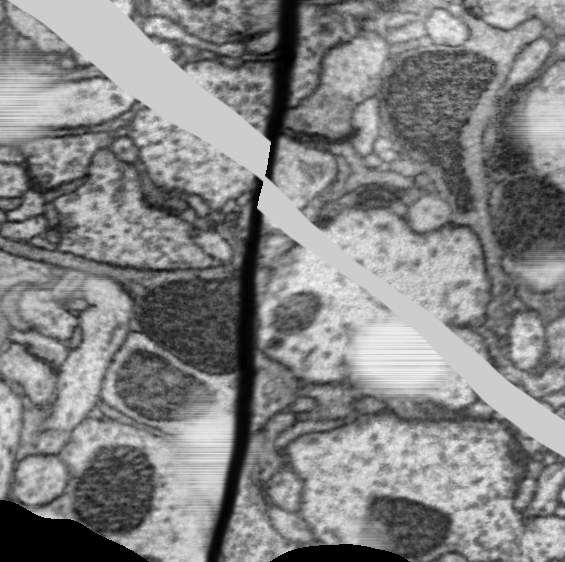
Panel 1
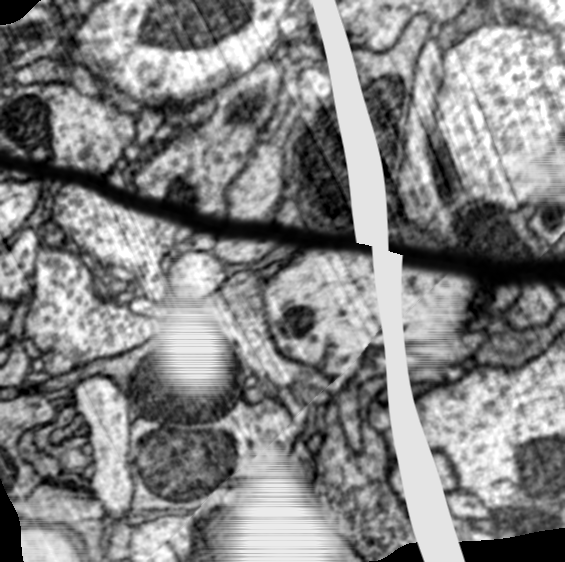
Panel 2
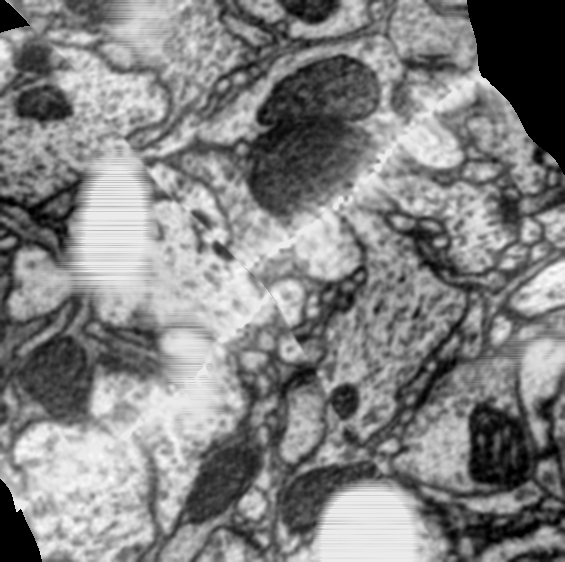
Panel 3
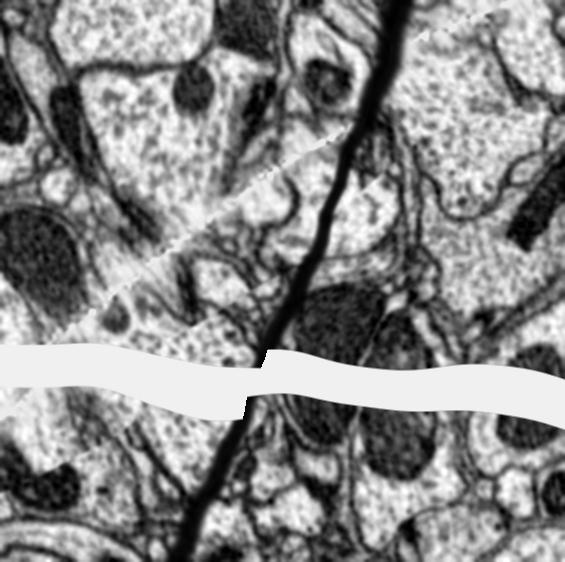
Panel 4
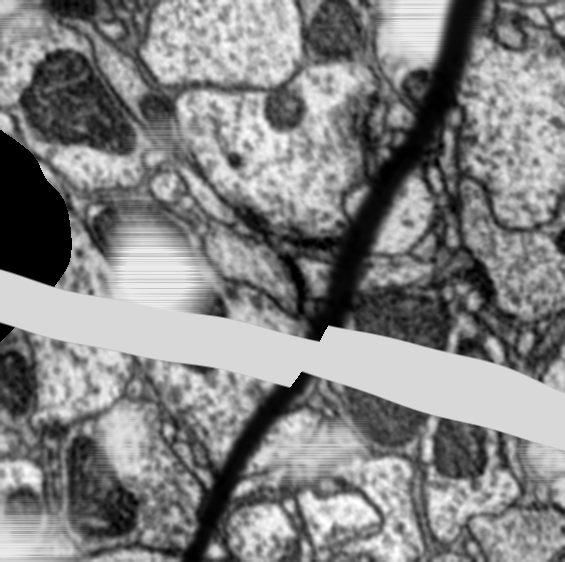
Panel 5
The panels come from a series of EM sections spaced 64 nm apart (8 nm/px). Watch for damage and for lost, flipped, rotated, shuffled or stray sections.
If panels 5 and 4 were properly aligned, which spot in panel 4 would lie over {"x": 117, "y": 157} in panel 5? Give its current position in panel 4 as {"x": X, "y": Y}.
{"x": 15, "y": 154}

